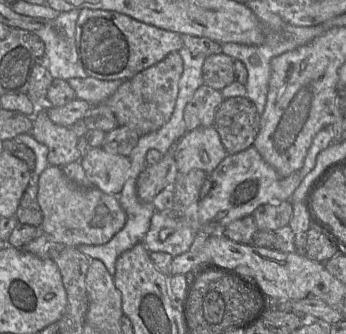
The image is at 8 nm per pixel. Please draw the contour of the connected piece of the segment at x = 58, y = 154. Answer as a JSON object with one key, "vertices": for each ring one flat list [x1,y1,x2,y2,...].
{"vertices":[[45,110,28,117,33,121,28,134,48,148,49,165,60,167,81,158,77,149,78,136,69,127,52,122]]}

